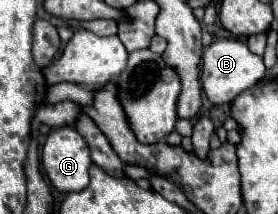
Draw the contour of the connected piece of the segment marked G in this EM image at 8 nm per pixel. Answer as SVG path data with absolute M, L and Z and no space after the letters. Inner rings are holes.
M75 127L53 129L43 145L41 159L57 191L83 191L89 185L91 155Z

